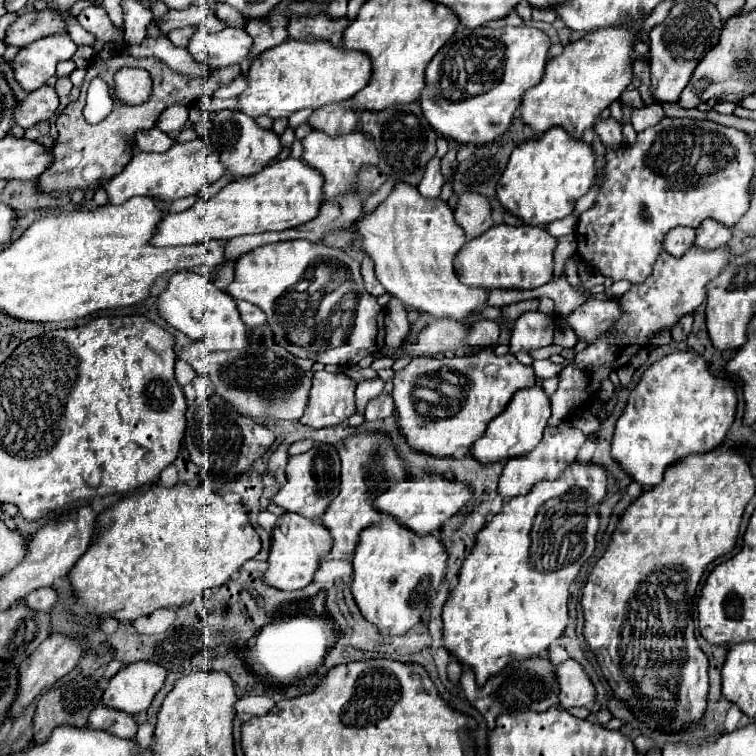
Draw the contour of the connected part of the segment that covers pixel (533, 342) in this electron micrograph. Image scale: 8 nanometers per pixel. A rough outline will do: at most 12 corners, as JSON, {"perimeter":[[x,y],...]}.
{"perimeter":[[524,312],[512,328],[510,352],[554,342],[550,314]]}

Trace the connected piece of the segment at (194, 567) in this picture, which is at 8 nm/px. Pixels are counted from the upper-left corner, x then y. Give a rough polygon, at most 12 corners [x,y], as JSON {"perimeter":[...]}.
{"perimeter":[[202,484],[124,496],[68,576],[72,610],[132,622],[258,552]]}

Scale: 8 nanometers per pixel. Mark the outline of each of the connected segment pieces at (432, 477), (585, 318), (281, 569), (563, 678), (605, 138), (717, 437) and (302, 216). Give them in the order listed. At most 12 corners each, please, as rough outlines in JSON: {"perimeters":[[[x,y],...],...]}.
{"perimeters":[[[438,474],[394,484],[374,506],[416,534],[438,530],[472,500]],[[594,298],[568,316],[580,340],[594,342],[618,322],[616,300]],[[286,512],[264,582],[300,590],[330,550],[320,522]],[[566,660],[556,670],[560,706],[590,706],[596,688],[582,664]],[[612,116],[594,126],[600,140],[618,148],[622,144],[622,122]],[[694,350],[654,362],[612,456],[644,488],[720,446],[736,384]],[[284,158],[160,222],[152,244],[288,230],[322,174]]]}

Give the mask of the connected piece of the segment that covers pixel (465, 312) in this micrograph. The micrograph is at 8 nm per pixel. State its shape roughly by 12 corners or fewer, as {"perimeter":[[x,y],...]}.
{"perimeter":[[396,184],[354,226],[404,306],[464,320],[488,292],[462,284],[452,208]]}

